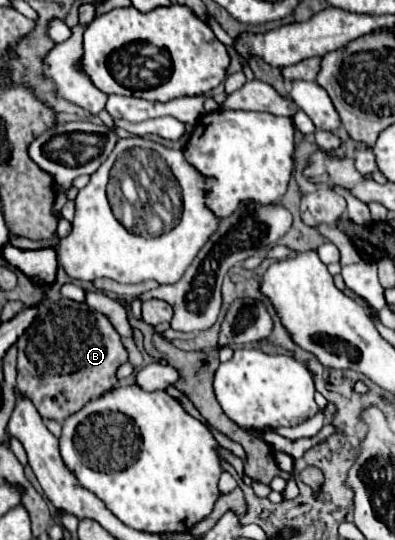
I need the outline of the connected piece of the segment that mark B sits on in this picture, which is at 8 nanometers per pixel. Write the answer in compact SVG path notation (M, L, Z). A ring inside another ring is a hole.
M59 298L57 302L39 308L31 326L17 340L17 350L17 390L35 404L43 418L51 418L57 422L65 422L89 400L109 392L117 384L117 368L129 362L129 354L111 320L95 308L89 308L87 302L75 302L69 298Z

